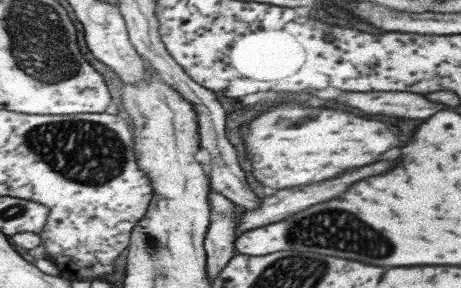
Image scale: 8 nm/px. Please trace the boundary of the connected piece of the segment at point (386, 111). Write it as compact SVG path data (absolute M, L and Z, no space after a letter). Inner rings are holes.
M349 92L337 96L335 104L357 108L365 114L397 116L407 120L425 120L441 110L441 104L427 102L423 96L411 92Z

